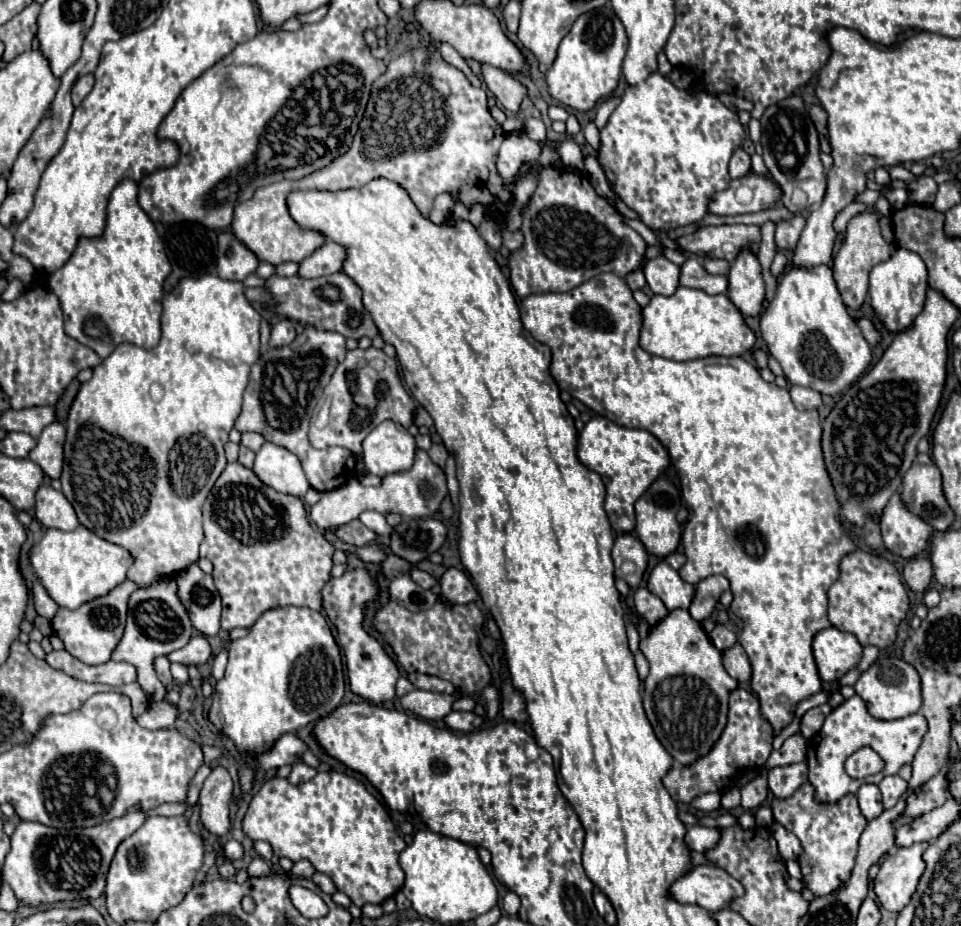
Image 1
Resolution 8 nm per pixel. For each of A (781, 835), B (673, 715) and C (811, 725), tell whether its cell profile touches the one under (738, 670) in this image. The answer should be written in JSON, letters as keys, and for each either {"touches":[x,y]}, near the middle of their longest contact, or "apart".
{"A":"apart","B":{"touches":[727,671]},"C":"apart"}

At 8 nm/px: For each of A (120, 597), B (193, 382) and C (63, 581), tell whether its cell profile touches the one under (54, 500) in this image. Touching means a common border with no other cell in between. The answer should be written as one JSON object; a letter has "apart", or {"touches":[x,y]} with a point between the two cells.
{"A":"apart","B":{"touches":[71,505]},"C":{"touches":[61,529]}}

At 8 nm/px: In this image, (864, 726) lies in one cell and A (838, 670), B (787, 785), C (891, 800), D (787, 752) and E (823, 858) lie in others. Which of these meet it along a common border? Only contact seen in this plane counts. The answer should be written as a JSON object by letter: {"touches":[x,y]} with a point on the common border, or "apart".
{"A":"apart","B":{"touches":[807,769]},"C":{"touches":[885,776]},"D":{"touches":[806,750]},"E":{"touches":[826,803]}}

